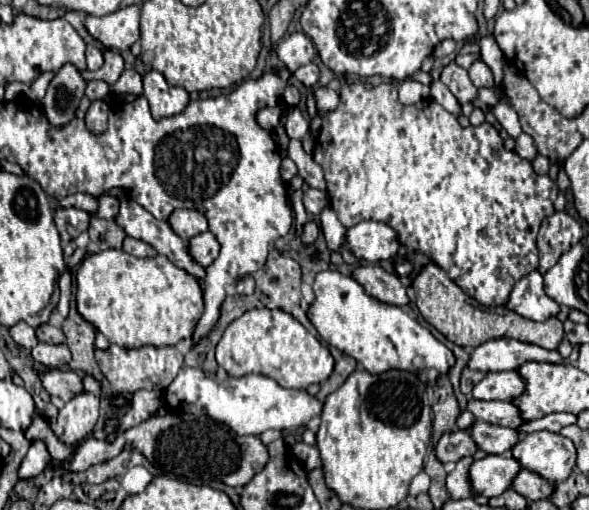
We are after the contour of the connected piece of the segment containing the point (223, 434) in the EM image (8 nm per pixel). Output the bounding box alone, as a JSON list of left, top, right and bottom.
[48,414,268,488]

